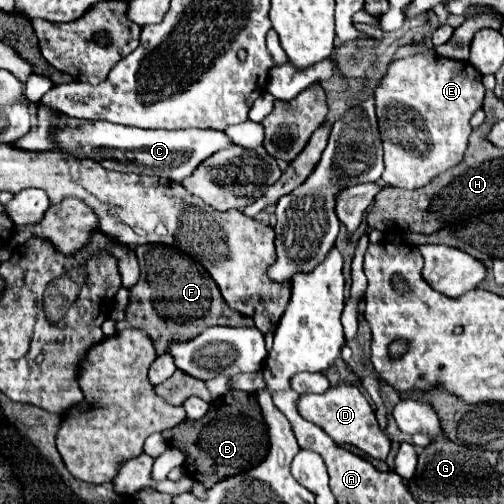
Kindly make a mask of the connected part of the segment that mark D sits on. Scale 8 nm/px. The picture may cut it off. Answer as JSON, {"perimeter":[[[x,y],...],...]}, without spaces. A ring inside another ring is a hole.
{"perimeter":[[[339,384],[335,388],[329,388],[325,394],[303,394],[297,406],[299,406],[299,414],[305,420],[321,426],[337,444],[353,444],[377,460],[387,458],[391,442],[385,436],[385,432],[379,428],[375,410],[371,408],[369,400],[359,392],[357,386]]]}

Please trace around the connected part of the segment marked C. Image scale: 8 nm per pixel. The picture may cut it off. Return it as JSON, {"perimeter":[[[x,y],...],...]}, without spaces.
{"perimeter":[[[55,116],[55,120],[63,124],[63,130],[55,132],[55,140],[59,140],[59,152],[75,156],[77,160],[91,158],[105,170],[163,176],[175,182],[183,182],[183,178],[191,176],[197,166],[215,152],[233,146],[233,140],[223,130],[213,128],[141,130],[103,120],[95,120],[95,124],[83,124],[83,120],[71,120],[69,116]]]}

